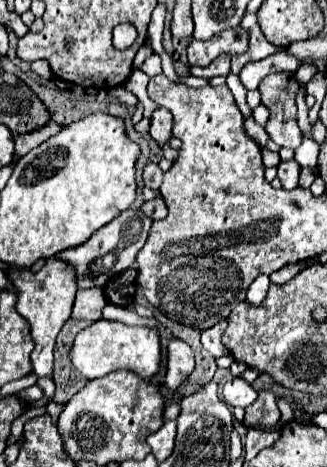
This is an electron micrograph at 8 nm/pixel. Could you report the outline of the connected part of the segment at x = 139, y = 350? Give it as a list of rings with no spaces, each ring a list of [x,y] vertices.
[[[96,320],[76,334],[70,350],[74,368],[88,380],[106,376],[114,370],[130,370],[140,378],[152,378],[160,368],[160,338],[154,328],[126,326],[114,320]]]

